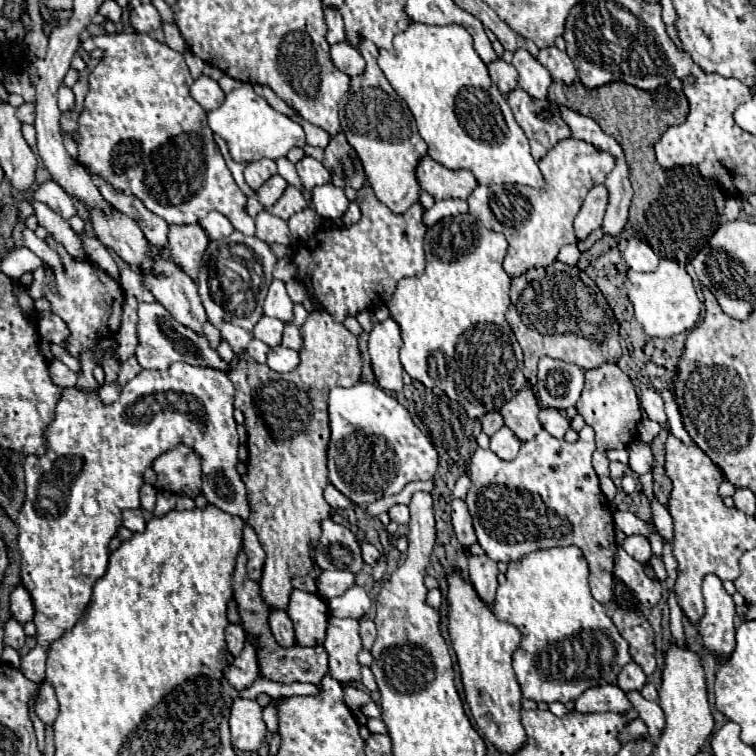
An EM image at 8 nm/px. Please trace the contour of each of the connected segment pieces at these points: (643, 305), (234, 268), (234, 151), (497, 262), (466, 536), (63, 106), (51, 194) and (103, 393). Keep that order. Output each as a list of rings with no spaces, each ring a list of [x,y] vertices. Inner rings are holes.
[[[661,260],[659,268],[651,274],[627,272],[627,292],[635,308],[635,318],[649,336],[669,338],[691,330],[701,314],[701,302],[693,288],[693,280],[683,266],[673,260]]]
[[[235,230],[229,238],[211,240],[199,268],[199,296],[221,336],[231,344],[235,354],[241,354],[253,338],[253,326],[263,316],[263,300],[273,280],[277,256],[267,242],[257,236],[245,236]]]
[[[243,84],[241,88],[227,94],[225,102],[219,110],[209,112],[209,128],[227,142],[229,154],[235,162],[247,164],[259,158],[283,158],[295,146],[305,146],[305,132],[299,124],[289,120],[285,114],[275,112],[261,96],[253,92],[251,84]]]
[[[471,214],[443,218],[425,234],[425,272],[421,276],[403,278],[389,300],[391,316],[401,326],[401,364],[407,374],[427,388],[443,390],[473,420],[481,420],[487,412],[499,410],[505,402],[509,402],[509,398],[513,398],[513,394],[527,386],[527,378],[523,376],[521,346],[505,322],[511,284],[509,274],[503,270],[505,252],[505,236],[487,230]]]
[[[453,500],[451,502],[451,520],[453,520],[453,528],[455,528],[455,534],[457,534],[457,540],[469,548],[471,544],[477,542],[477,536],[475,536],[475,530],[473,530],[473,524],[471,524],[471,516],[469,516],[469,510],[467,510],[467,504],[463,500]]]
[[[61,88],[59,90],[59,110],[61,112],[71,110],[73,108],[73,100],[75,100],[75,96],[73,96],[71,88]]]
[[[47,180],[43,184],[39,184],[33,194],[33,200],[43,202],[45,206],[49,206],[53,212],[61,214],[65,220],[75,216],[75,206],[73,206],[73,198],[69,198],[69,194],[65,194],[65,190],[61,190],[61,186],[57,186],[57,182]]]
[[[113,382],[113,384],[101,386],[99,392],[97,392],[97,396],[101,398],[101,402],[105,402],[105,404],[113,404],[113,402],[119,398],[119,390],[121,390],[121,388]]]

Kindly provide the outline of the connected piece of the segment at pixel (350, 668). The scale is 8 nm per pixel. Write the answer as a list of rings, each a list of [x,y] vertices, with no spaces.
[[[329,618],[327,638],[323,642],[329,654],[329,676],[335,680],[349,684],[361,680],[361,664],[357,662],[357,654],[361,652],[361,638],[359,638],[359,622],[355,618]]]

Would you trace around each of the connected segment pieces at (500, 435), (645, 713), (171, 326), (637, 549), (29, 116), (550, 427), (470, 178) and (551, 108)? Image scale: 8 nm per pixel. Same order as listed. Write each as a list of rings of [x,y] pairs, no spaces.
[[[499,428],[493,436],[491,436],[491,450],[501,458],[501,460],[515,460],[517,452],[521,448],[521,440],[507,428]]]
[[[629,692],[627,698],[631,700],[631,704],[635,706],[635,710],[641,714],[641,718],[645,720],[647,728],[649,728],[649,736],[653,738],[653,742],[657,742],[657,738],[661,736],[663,728],[665,728],[665,716],[663,716],[663,710],[657,702],[649,702],[645,700],[639,692]]]
[[[159,302],[151,304],[139,304],[139,346],[135,350],[137,360],[141,368],[153,368],[153,370],[167,370],[173,362],[189,362],[191,366],[209,366],[215,370],[229,370],[229,362],[219,358],[217,350],[209,346],[209,340],[205,334],[197,334],[195,330],[189,330],[187,326],[181,326]]]
[[[627,536],[625,540],[623,540],[623,550],[625,552],[629,552],[631,554],[631,558],[635,558],[637,562],[641,562],[641,564],[645,564],[645,562],[649,562],[649,558],[653,556],[653,552],[651,552],[651,544],[649,544],[649,540],[647,538],[643,538],[643,536]]]
[[[25,102],[25,104],[21,104],[21,106],[17,108],[17,118],[19,118],[21,122],[33,124],[33,120],[35,120],[35,106],[33,106],[31,102]]]
[[[541,410],[539,412],[539,422],[555,438],[563,438],[565,432],[569,430],[569,422],[557,410]]]
[[[429,156],[419,162],[417,180],[421,188],[429,192],[435,200],[467,200],[467,196],[477,188],[477,180],[469,170],[449,170]]]
[[[517,88],[507,96],[517,124],[523,128],[531,144],[531,154],[541,160],[551,146],[559,140],[571,138],[565,120],[559,114],[559,106],[551,100],[535,100],[525,90]]]

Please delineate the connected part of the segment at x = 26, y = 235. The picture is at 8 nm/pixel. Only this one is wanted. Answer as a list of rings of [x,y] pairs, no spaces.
[[[23,228],[23,246],[25,248],[29,248],[31,252],[35,252],[45,264],[49,264],[49,266],[53,266],[55,270],[59,270],[61,268],[61,260],[59,260],[59,254],[57,252],[53,252],[43,240],[39,240],[37,236],[35,236],[35,232],[33,230],[29,230],[29,228]]]

